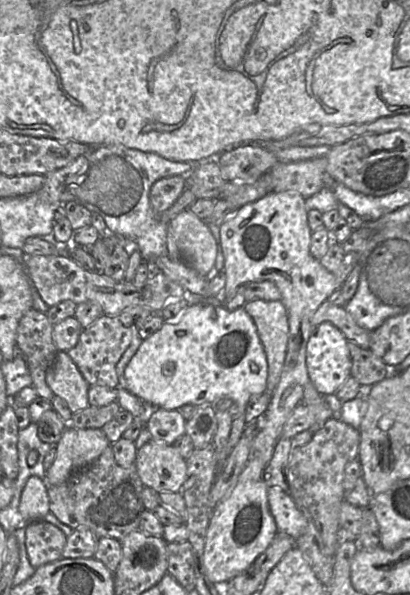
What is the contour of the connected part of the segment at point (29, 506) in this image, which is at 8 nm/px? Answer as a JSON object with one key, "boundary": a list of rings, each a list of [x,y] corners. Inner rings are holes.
{"boundary":[[[37,476],[28,478],[20,498],[19,512],[24,522],[44,520],[50,513],[47,485]]]}

